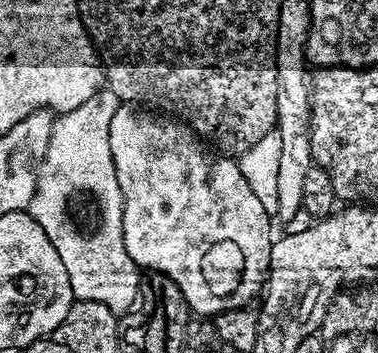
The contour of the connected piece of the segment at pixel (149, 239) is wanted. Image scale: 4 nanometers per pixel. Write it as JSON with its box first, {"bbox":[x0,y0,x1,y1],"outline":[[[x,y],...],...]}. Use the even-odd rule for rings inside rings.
{"bbox":[111,104,273,316],"outline":[[[136,104],[118,105],[115,116],[111,116],[111,156],[115,160],[115,176],[119,176],[119,188],[123,192],[123,200],[125,201],[123,204],[123,244],[127,244],[127,252],[131,256],[131,260],[135,260],[135,264],[139,268],[144,268],[146,271],[152,272],[154,274],[162,274],[171,280],[175,280],[175,284],[179,284],[179,292],[183,292],[185,303],[187,303],[190,311],[192,311],[194,315],[201,314],[197,316],[212,316],[214,314],[222,314],[228,310],[237,310],[246,307],[249,303],[252,303],[249,301],[251,301],[253,297],[256,299],[258,295],[262,293],[263,287],[267,281],[267,275],[269,273],[269,257],[271,256],[271,248],[273,247],[271,237],[269,238],[269,222],[271,222],[271,215],[268,214],[267,211],[263,208],[263,204],[259,204],[259,196],[255,196],[251,192],[251,188],[243,176],[240,165],[238,165],[238,163],[234,161],[232,157],[216,156],[217,158],[212,158],[211,155],[205,154],[204,148],[206,149],[206,147],[204,145],[201,145],[202,147],[196,146],[193,141],[195,141],[193,130],[189,126],[185,125],[184,122],[180,120],[174,120],[169,116],[162,116],[160,113],[154,112],[148,108],[142,108]]]}

